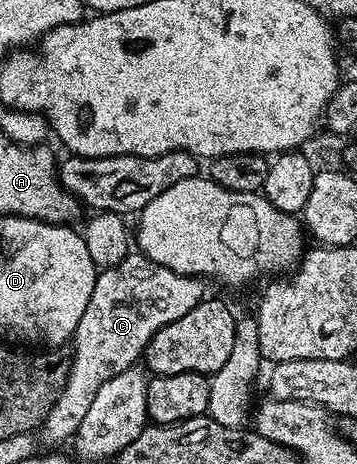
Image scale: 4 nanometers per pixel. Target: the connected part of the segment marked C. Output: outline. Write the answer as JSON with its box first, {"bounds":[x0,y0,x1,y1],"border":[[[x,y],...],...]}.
{"bounds":[42,253,205,445],"border":[[[129,253],[123,261],[112,268],[101,270],[96,276],[94,293],[90,293],[90,305],[86,305],[86,313],[82,313],[82,321],[78,321],[76,332],[70,340],[70,362],[68,365],[68,379],[60,396],[54,401],[50,413],[44,419],[42,432],[48,445],[64,445],[73,438],[82,425],[82,417],[86,417],[86,409],[90,409],[92,395],[110,381],[118,373],[133,366],[143,356],[146,345],[158,329],[170,325],[170,321],[178,321],[178,317],[186,317],[194,305],[198,305],[205,298],[205,284],[199,278],[181,275],[179,271],[166,269],[164,264],[155,263],[139,253]]]}

